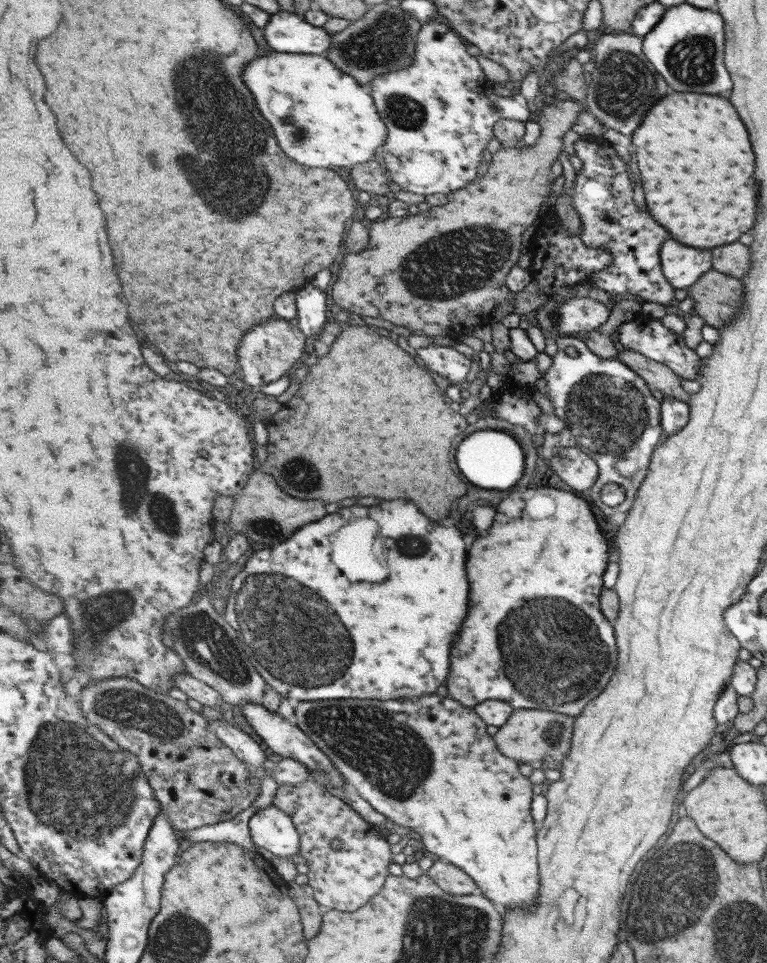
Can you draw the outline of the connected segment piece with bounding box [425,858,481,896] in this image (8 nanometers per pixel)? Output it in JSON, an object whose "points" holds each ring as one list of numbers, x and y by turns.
{"points":[[435,858,435,863,425,874,433,878,433,881,437,882,437,886,441,886,446,893,461,896,481,893,477,882,467,872,444,860]]}

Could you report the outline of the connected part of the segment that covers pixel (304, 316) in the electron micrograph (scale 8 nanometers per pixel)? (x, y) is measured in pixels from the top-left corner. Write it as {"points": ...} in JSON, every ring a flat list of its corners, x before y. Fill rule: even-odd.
{"points":[[309,283,297,291,297,327,312,341,327,322,327,292]]}

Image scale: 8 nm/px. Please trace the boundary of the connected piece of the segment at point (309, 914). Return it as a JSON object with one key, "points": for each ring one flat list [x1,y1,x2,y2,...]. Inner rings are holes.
{"points":[[297,882,290,883,292,899,300,908,303,925,303,936,307,940,315,938,323,926,323,916,326,909,312,895,307,887,299,886]]}

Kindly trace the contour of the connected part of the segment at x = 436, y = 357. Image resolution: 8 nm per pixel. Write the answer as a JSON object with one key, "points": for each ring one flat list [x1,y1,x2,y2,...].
{"points":[[426,346,419,350,419,354,429,364,431,370,443,374,449,380,455,380,457,386,462,386,467,380,467,376,469,377,472,360,452,346]]}

